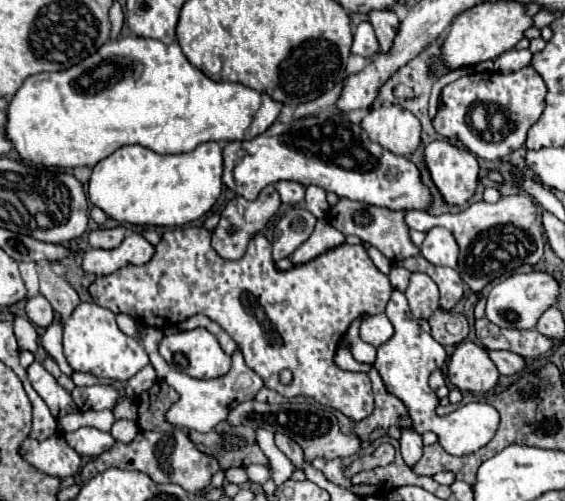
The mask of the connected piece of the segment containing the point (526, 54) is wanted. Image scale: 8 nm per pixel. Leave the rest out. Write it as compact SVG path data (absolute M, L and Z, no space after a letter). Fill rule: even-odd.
M508 50L500 58L494 60L494 70L502 72L502 74L510 74L510 72L516 72L516 70L522 70L524 66L528 66L530 60L532 60L530 50Z

